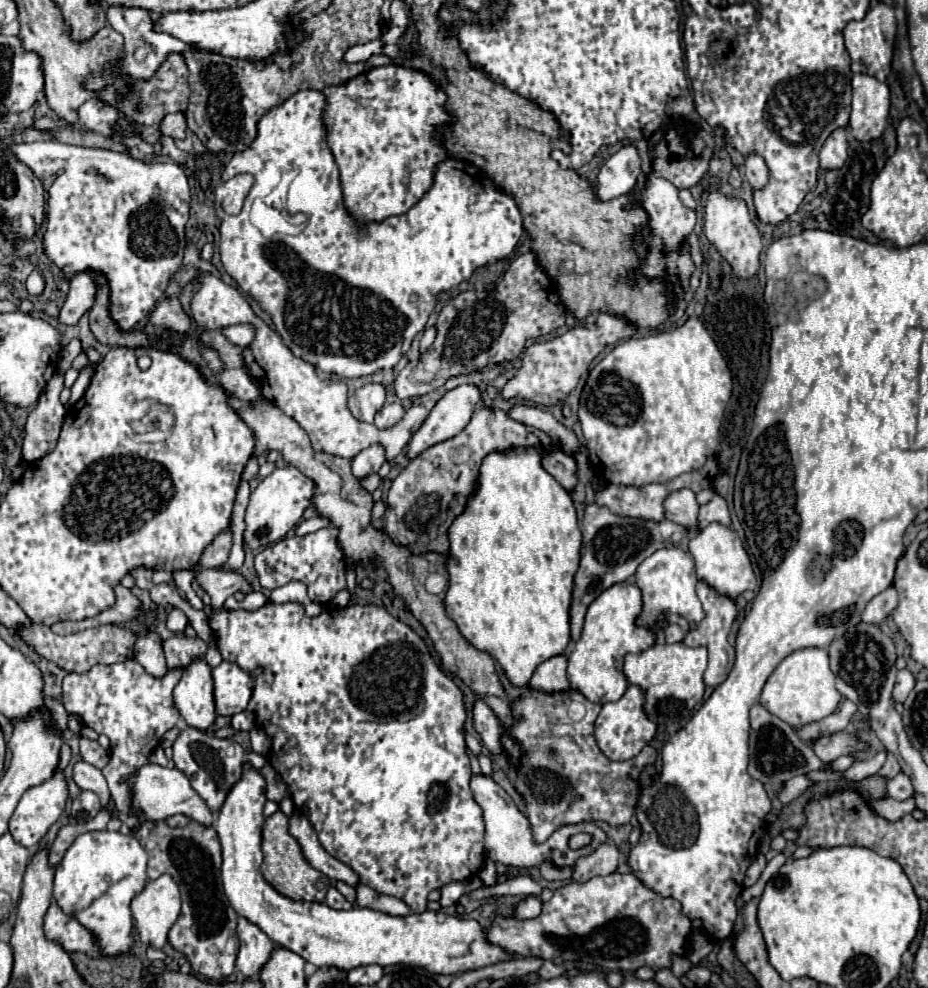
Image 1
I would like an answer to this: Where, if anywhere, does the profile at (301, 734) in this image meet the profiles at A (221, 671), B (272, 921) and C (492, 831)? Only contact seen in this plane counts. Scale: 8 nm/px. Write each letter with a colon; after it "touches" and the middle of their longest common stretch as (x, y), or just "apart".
A: touches (245, 670)
B: touches (420, 912)
C: touches (482, 814)

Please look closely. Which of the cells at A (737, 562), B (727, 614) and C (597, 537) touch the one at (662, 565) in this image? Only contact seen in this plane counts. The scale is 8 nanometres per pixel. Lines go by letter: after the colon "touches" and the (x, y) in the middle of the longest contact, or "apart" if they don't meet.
A: touches (694, 565)
B: touches (701, 603)
C: touches (649, 556)

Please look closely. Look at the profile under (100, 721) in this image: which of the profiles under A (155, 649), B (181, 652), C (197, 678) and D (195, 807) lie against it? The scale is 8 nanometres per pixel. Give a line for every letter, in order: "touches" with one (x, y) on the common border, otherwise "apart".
A: touches (147, 671)
B: touches (175, 667)
C: touches (173, 699)
D: touches (131, 793)

